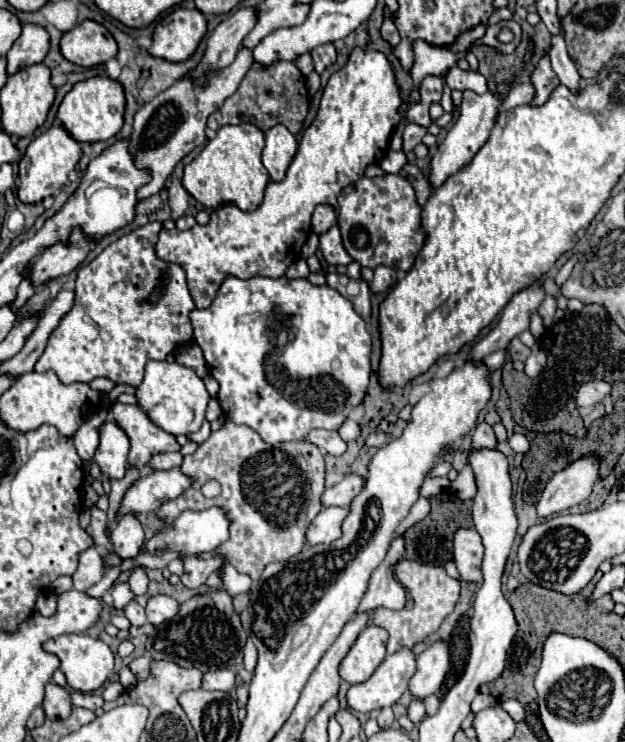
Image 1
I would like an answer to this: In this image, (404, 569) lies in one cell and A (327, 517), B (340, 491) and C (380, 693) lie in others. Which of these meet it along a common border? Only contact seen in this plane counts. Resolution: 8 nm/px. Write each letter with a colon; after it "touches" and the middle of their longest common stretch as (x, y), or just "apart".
A: apart
B: apart
C: touches (400, 649)

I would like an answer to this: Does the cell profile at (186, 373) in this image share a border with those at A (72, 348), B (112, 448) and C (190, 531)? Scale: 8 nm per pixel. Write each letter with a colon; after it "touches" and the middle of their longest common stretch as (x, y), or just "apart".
A: touches (145, 369)
B: apart
C: apart

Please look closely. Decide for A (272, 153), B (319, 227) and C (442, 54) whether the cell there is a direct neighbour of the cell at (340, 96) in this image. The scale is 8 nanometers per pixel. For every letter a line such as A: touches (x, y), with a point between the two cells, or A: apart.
A: touches (288, 166)
B: touches (314, 209)
C: touches (425, 78)

